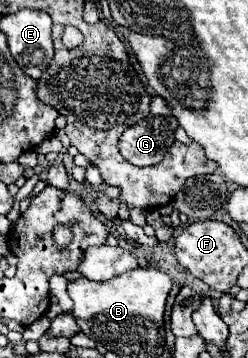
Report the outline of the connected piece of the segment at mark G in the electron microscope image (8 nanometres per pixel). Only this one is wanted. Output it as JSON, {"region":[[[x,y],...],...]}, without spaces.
{"region":[[[154,96],[152,98],[152,106],[150,106],[150,116],[146,116],[144,120],[140,120],[138,124],[130,126],[122,136],[120,136],[120,154],[134,166],[156,166],[168,152],[168,148],[174,144],[174,132],[178,128],[178,120],[176,116],[172,116],[168,104],[164,102],[164,98]]]}

